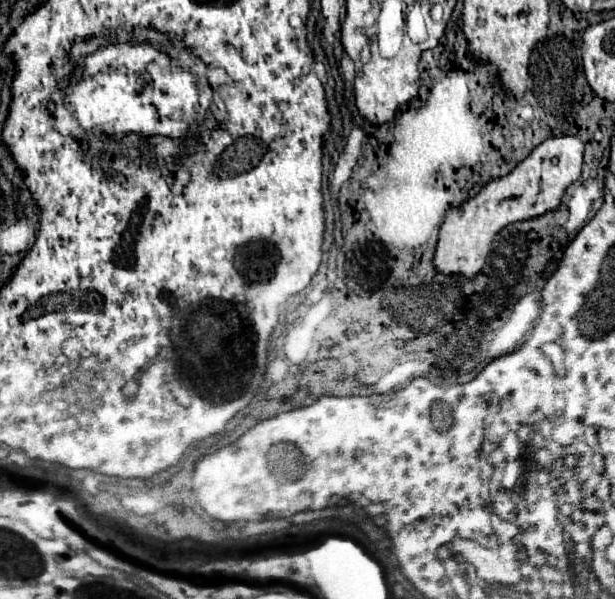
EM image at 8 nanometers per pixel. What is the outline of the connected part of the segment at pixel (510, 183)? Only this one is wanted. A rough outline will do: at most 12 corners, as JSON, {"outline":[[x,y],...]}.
{"outline":[[549,137],[447,213],[433,255],[475,277],[509,223],[557,209],[583,143]]}

